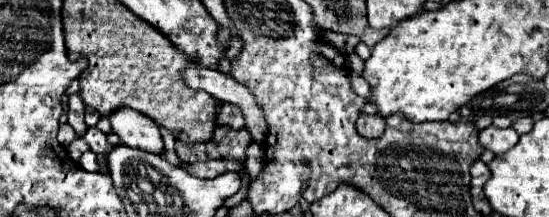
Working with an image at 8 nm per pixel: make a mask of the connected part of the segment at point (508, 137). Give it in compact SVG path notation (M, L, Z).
M486 127L484 131L480 131L478 141L484 149L492 151L494 155L500 155L502 151L508 151L518 143L518 133L512 127L508 127L508 129Z

